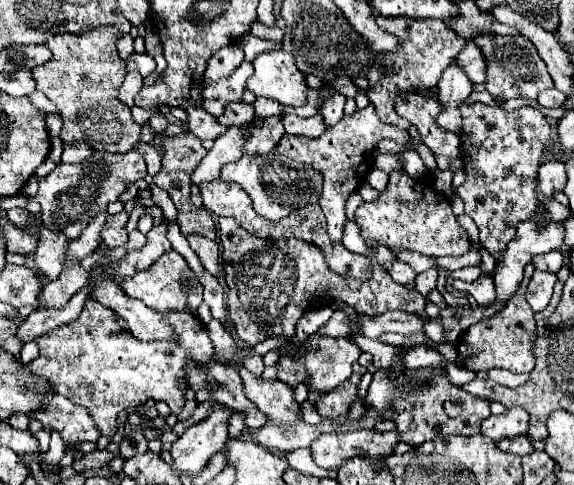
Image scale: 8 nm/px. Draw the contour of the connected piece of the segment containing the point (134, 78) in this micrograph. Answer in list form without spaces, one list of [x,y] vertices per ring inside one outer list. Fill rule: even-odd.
[[[131,71],[131,73],[125,75],[125,81],[121,83],[121,87],[119,87],[119,91],[117,91],[117,99],[123,101],[125,105],[133,107],[133,105],[135,105],[133,99],[135,99],[135,95],[141,91],[141,87],[143,87],[143,77],[141,77],[137,71]]]

